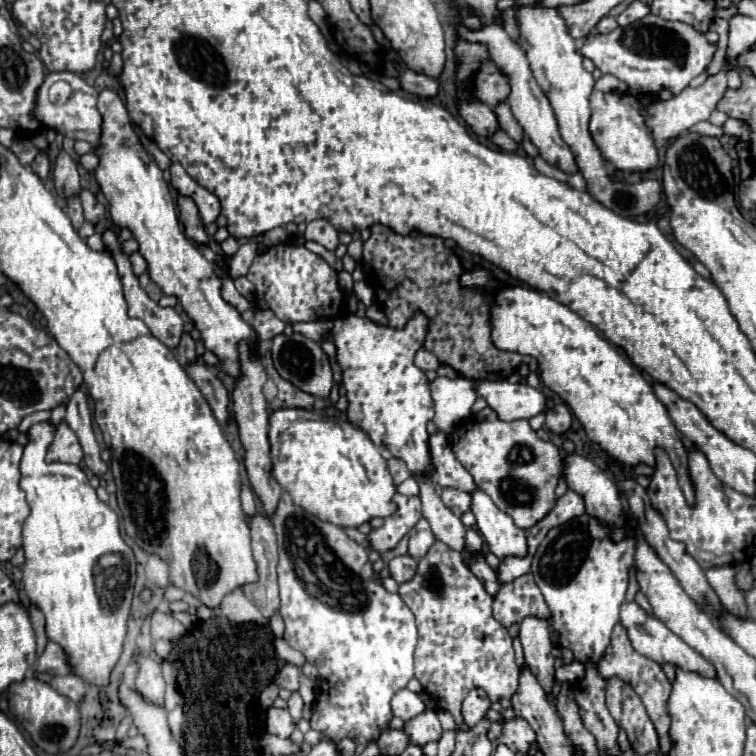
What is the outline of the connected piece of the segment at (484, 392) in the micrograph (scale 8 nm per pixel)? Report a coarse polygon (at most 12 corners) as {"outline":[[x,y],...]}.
{"outline":[[480,381],[478,395],[502,421],[546,409],[544,393],[526,383]]}

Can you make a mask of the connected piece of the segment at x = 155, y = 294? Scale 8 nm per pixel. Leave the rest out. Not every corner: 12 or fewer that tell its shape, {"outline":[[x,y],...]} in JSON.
{"outline":[[140,275],[140,287],[152,301],[162,297],[160,287],[148,277]]}

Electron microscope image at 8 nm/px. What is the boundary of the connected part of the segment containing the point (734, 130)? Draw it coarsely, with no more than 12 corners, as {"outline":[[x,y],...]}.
{"outline":[[728,119],[722,129],[740,141],[750,137],[748,125]]}

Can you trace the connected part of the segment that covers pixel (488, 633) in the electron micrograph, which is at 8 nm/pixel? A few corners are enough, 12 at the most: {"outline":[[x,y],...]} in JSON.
{"outline":[[436,541],[398,595],[416,615],[416,679],[462,723],[472,689],[516,693],[492,597]]}

